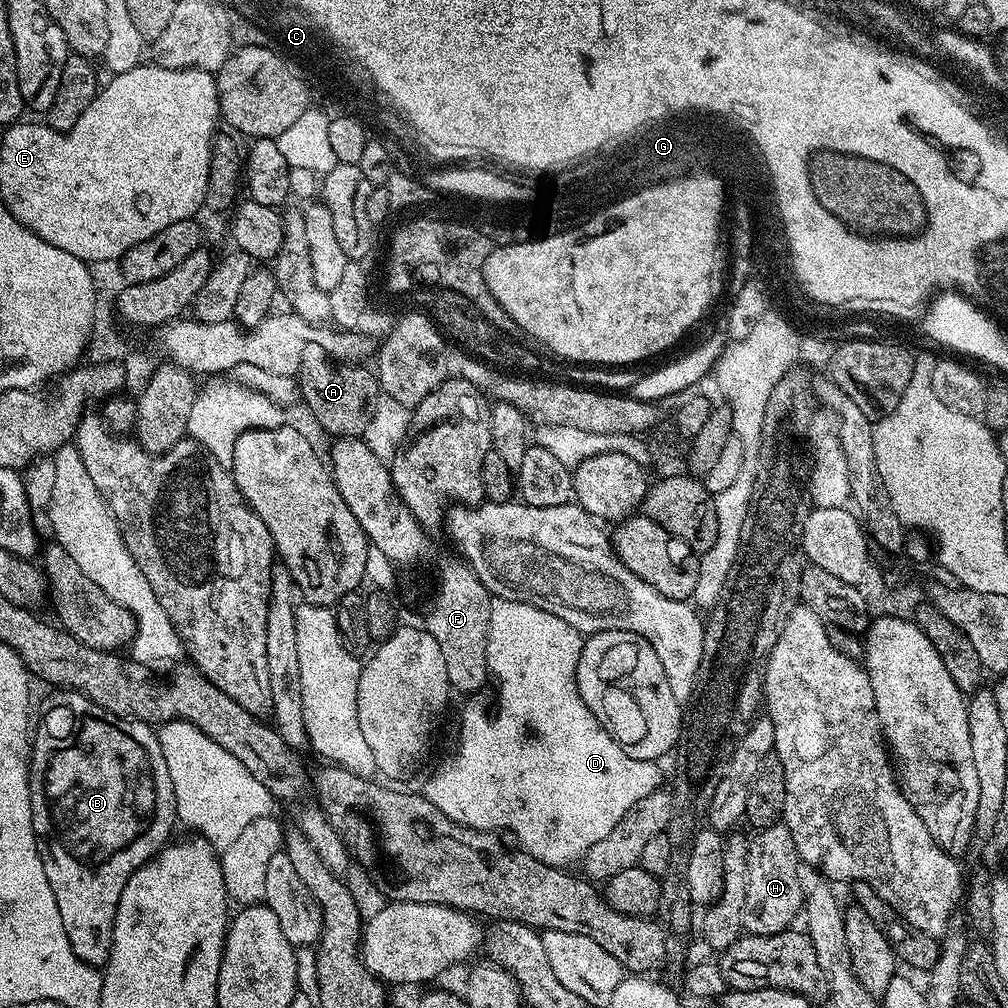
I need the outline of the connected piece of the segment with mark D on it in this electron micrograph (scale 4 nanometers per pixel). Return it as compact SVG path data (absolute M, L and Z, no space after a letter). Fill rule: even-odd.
M493 599L490 606L490 622L488 623L488 641L486 642L486 658L488 659L488 670L491 679L496 680L496 713L491 716L480 704L468 704L464 708L464 713L460 716L460 749L437 770L432 776L432 781L424 788L423 799L428 804L438 806L446 818L464 825L465 828L477 828L483 832L496 832L505 828L508 832L516 835L516 840L521 849L527 852L536 860L541 860L543 864L549 864L555 868L567 869L571 860L579 861L585 852L594 846L594 842L602 842L618 822L624 820L630 809L635 806L646 794L657 791L660 784L660 764L654 760L639 760L630 758L625 748L621 746L612 735L602 727L598 718L582 702L578 694L578 682L576 681L576 671L578 670L578 658L582 654L582 646L585 637L574 626L562 622L554 614L542 610L533 604L518 602L517 600L497 600Z

